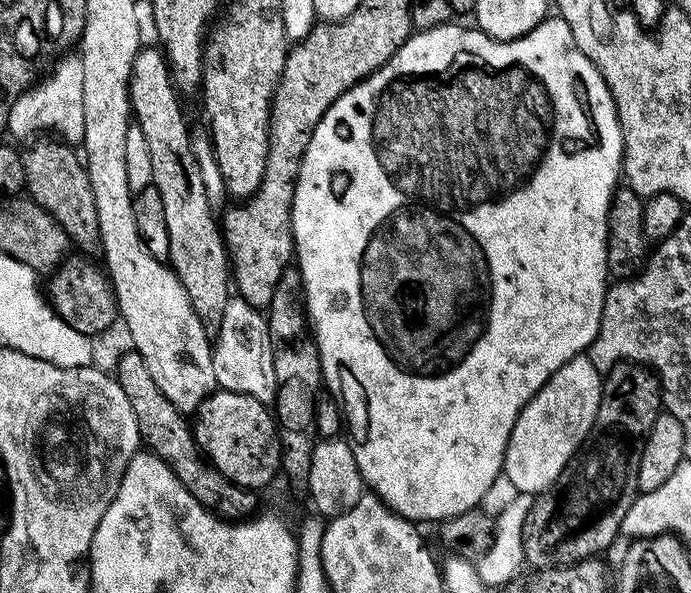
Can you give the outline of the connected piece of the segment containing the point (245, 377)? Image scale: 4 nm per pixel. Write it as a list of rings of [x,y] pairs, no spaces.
[[[239,298],[229,299],[214,332],[212,361],[214,378],[223,391],[246,394],[266,405],[271,405],[275,401],[274,358],[270,346],[268,322],[261,309],[251,308],[245,300]]]

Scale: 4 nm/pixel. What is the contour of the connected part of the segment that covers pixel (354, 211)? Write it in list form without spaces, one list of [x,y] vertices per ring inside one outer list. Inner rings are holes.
[[[559,18],[541,19],[525,36],[503,39],[495,40],[494,37],[487,36],[486,33],[479,32],[476,28],[463,28],[459,22],[443,24],[437,28],[416,32],[409,36],[407,42],[394,54],[394,58],[390,58],[390,62],[383,64],[373,76],[368,76],[361,84],[356,85],[353,91],[342,94],[342,98],[338,102],[334,102],[334,106],[330,110],[326,110],[324,123],[316,127],[310,138],[310,146],[306,150],[300,173],[296,179],[294,202],[292,203],[292,233],[296,243],[294,260],[300,269],[300,277],[304,283],[304,307],[308,309],[310,323],[314,329],[316,345],[320,351],[320,365],[325,368],[323,383],[333,397],[339,398],[338,403],[342,409],[343,419],[346,421],[346,432],[349,432],[347,435],[350,437],[354,462],[358,462],[358,470],[362,474],[365,485],[384,505],[405,518],[417,518],[416,516],[443,518],[462,514],[479,505],[486,490],[494,482],[494,478],[502,473],[506,446],[510,442],[510,434],[514,430],[514,422],[518,418],[518,414],[528,405],[530,398],[534,398],[537,390],[558,369],[574,359],[575,356],[587,353],[589,346],[594,342],[600,329],[604,294],[610,283],[608,259],[606,258],[608,211],[612,209],[614,189],[621,179],[624,167],[624,139],[614,106],[614,98],[610,94],[606,82],[601,78],[600,71],[592,65],[590,58],[586,58],[582,54],[582,50],[578,50],[578,46],[574,42],[574,34],[570,34],[570,26],[566,26],[564,20]],[[523,260],[528,260],[536,266],[534,268],[534,289],[526,289],[523,296],[520,297],[516,296],[516,288],[512,283],[516,280],[516,264],[522,263]]]

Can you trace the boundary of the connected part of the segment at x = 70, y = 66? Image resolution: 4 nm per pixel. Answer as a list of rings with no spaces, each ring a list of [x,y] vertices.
[[[64,54],[59,57],[60,62],[53,68],[50,75],[48,75],[40,84],[35,83],[34,85],[31,85],[27,91],[25,91],[22,95],[18,97],[18,99],[13,102],[10,110],[10,114],[8,115],[8,126],[7,131],[9,134],[18,137],[18,138],[26,138],[25,140],[31,139],[32,137],[35,137],[36,135],[39,135],[40,133],[52,130],[48,128],[54,128],[57,132],[55,132],[62,140],[64,140],[65,143],[78,146],[83,143],[84,136],[85,136],[85,114],[83,113],[83,67],[82,62],[80,61],[79,55],[76,54]]]

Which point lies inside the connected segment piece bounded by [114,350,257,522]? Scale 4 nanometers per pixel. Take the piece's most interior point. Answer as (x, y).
(161, 425)

